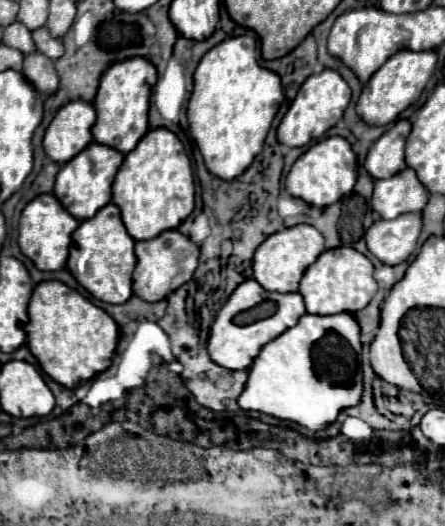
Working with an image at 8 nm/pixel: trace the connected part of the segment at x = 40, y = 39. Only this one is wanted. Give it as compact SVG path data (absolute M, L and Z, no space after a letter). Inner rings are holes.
M45 26L33 30L33 40L35 40L37 52L49 56L51 60L57 60L59 56L63 56L63 42L59 38L53 38Z

